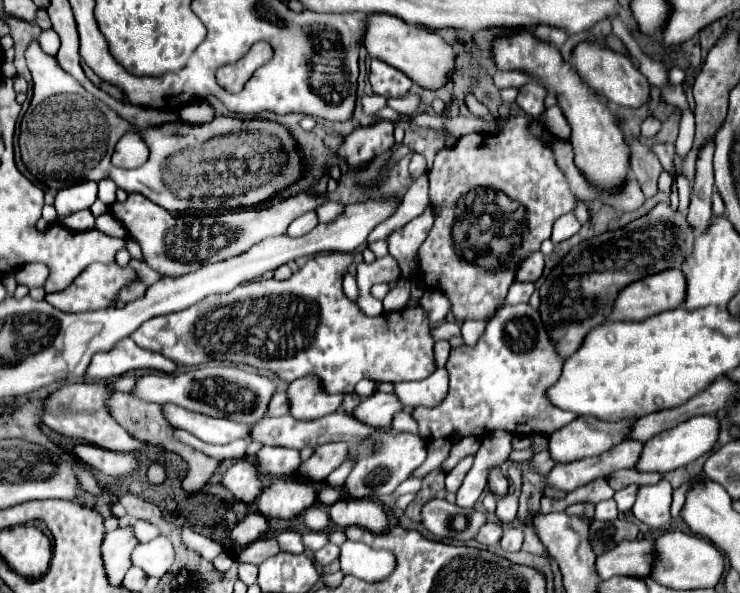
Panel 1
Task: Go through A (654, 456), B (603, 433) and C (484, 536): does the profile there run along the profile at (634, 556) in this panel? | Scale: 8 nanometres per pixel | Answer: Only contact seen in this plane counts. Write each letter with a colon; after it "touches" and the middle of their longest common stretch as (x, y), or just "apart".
A: apart
B: apart
C: apart

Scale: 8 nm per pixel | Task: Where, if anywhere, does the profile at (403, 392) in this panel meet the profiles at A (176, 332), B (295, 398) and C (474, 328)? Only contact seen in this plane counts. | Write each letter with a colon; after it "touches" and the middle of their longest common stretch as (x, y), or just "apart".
A: touches (416, 380)
B: apart
C: apart

